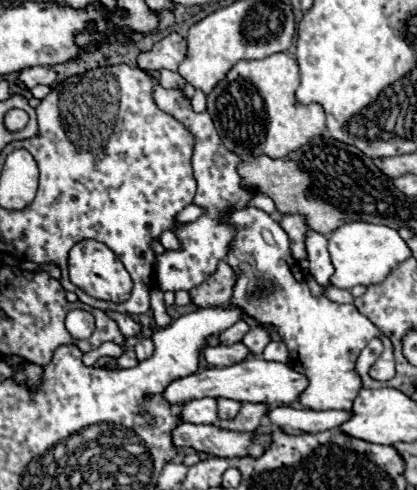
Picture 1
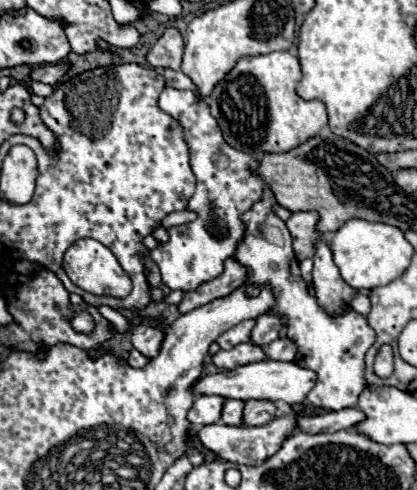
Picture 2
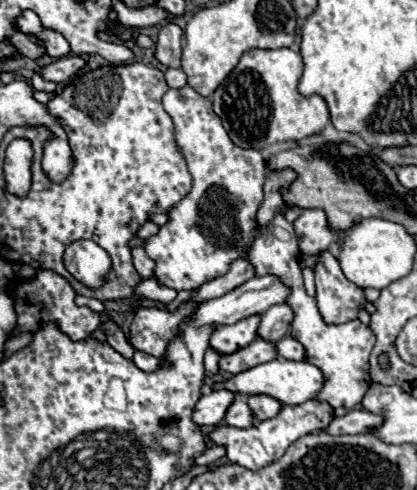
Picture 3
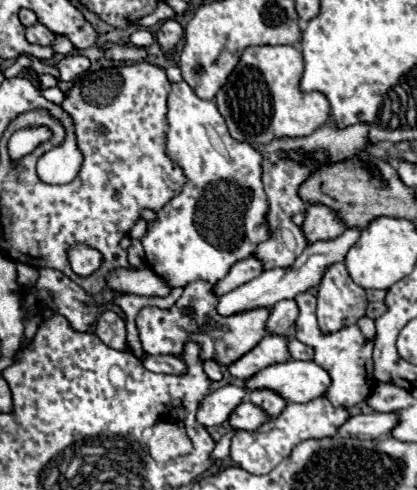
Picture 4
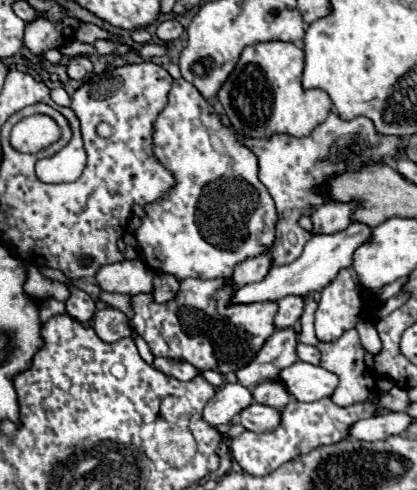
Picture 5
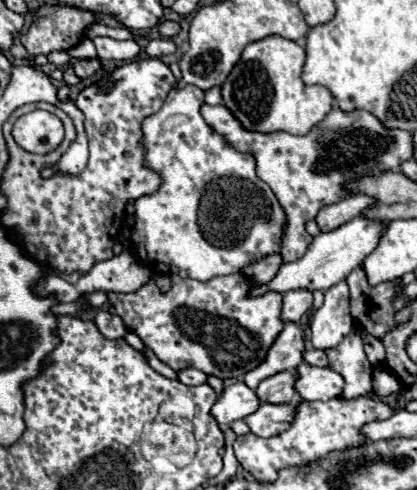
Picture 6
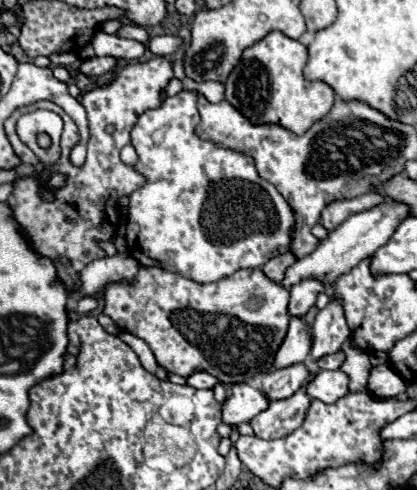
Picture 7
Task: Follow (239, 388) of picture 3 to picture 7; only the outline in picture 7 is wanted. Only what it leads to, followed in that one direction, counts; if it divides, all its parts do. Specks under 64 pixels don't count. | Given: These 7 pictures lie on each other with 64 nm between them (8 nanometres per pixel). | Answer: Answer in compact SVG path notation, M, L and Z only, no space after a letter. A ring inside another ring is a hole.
M318 370L314 378L306 382L306 394L310 398L318 398L326 404L332 404L348 394L348 376L344 376L344 372L340 370Z

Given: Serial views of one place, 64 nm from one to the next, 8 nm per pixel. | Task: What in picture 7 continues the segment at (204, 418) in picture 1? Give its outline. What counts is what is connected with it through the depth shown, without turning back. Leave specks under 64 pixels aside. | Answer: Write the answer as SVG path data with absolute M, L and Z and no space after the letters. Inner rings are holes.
M232 384L232 392L222 404L222 422L228 426L250 422L268 402L270 400L258 388L250 384Z

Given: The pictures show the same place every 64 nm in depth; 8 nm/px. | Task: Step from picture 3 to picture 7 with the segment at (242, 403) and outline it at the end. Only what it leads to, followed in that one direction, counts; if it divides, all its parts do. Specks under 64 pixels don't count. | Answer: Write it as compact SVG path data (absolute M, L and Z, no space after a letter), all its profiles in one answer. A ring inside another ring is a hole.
M302 386L294 396L286 400L270 402L266 410L262 410L258 416L250 420L250 426L254 428L254 434L264 440L286 436L288 432L300 426L300 420L304 420L304 412L308 410L308 404L310 400Z

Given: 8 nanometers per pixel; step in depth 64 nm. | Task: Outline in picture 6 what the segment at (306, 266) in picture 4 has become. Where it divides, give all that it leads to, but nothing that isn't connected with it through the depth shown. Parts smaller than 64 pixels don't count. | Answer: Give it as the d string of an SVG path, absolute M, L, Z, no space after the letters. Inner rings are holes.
M358 216L358 218L350 220L348 224L336 228L332 232L318 234L318 236L314 236L306 254L300 260L282 264L270 282L260 284L260 286L252 286L248 290L248 296L256 298L256 296L264 296L266 292L286 294L288 290L310 290L310 292L328 290L336 282L344 280L360 264L360 260L364 260L364 256L368 252L372 252L372 248L376 248L382 230L384 230L384 224L368 220L364 216Z

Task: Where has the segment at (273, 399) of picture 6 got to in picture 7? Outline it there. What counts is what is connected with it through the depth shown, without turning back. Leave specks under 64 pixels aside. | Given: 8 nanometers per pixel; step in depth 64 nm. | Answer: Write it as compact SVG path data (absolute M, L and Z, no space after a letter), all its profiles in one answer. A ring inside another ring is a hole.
M294 364L292 368L282 368L276 372L268 372L262 376L260 390L266 394L268 400L284 400L290 398L300 390L306 382L308 370L304 364Z

